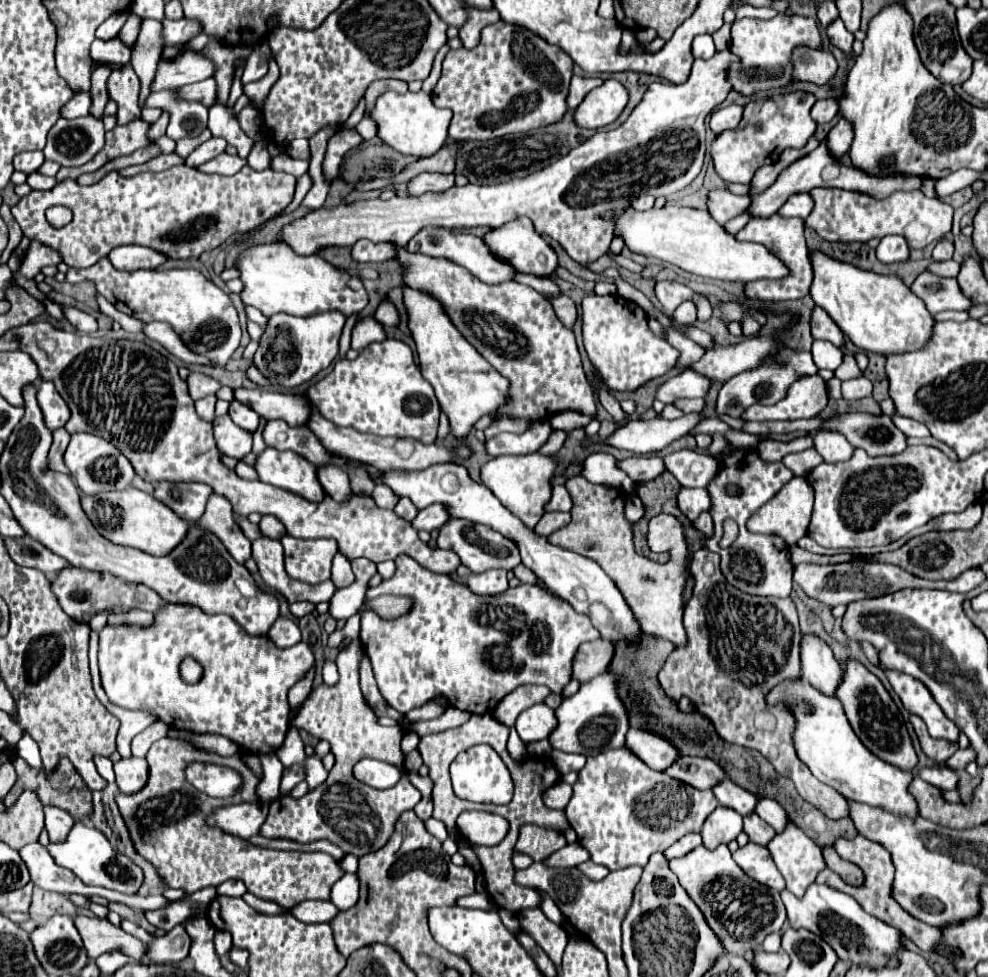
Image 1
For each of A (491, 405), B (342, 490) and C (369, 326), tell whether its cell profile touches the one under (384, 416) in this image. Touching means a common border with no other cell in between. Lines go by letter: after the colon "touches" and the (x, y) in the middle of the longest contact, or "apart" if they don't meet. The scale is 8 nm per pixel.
A: touches (431, 386)
B: apart
C: touches (373, 342)

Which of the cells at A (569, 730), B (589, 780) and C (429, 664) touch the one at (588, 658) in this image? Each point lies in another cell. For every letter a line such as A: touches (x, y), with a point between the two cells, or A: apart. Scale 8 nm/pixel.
A: touches (593, 677)
B: apart
C: touches (577, 650)

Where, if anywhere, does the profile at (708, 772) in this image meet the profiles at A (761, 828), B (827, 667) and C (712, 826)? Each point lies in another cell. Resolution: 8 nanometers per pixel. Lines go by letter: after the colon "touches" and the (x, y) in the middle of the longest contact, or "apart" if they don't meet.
A: apart
B: apart
C: apart

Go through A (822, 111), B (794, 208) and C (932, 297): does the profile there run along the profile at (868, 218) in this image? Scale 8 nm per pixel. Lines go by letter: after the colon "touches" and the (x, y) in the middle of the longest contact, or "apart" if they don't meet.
A: apart
B: touches (813, 205)
C: apart

